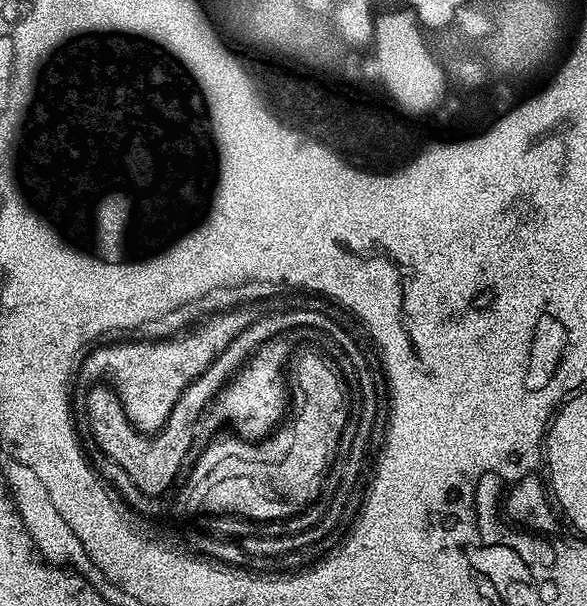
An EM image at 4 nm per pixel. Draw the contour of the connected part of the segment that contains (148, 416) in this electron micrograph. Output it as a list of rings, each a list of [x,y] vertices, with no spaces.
[[[247,304],[217,311],[201,319],[191,330],[181,331],[168,338],[172,340],[128,340],[125,344],[101,343],[85,355],[82,372],[93,376],[91,378],[93,381],[107,382],[115,390],[126,410],[126,418],[130,418],[130,422],[139,432],[155,434],[168,421],[178,398],[182,398],[185,390],[210,365],[217,363],[227,353],[230,342],[238,331],[236,320],[251,322],[256,319],[258,309],[252,304]]]

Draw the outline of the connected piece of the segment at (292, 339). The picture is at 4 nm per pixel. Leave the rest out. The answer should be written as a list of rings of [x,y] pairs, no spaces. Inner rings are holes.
[[[288,329],[279,335],[267,339],[255,349],[252,355],[245,361],[244,367],[221,388],[220,402],[214,408],[212,406],[202,414],[198,426],[194,444],[186,454],[186,466],[194,466],[201,456],[198,450],[206,444],[206,440],[214,440],[216,435],[212,433],[216,424],[225,425],[220,418],[225,418],[229,425],[234,426],[233,431],[243,440],[263,440],[273,434],[283,423],[290,404],[290,389],[287,385],[286,365],[291,361],[295,353],[296,344],[300,343],[305,332],[303,329]],[[220,416],[220,418],[216,418]]]

